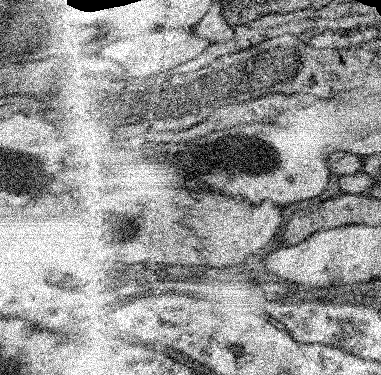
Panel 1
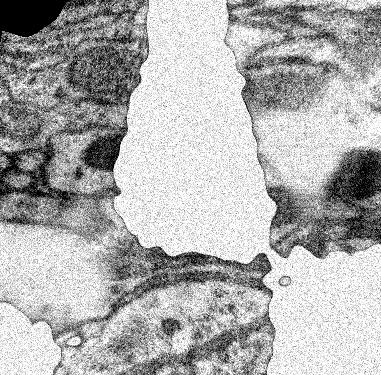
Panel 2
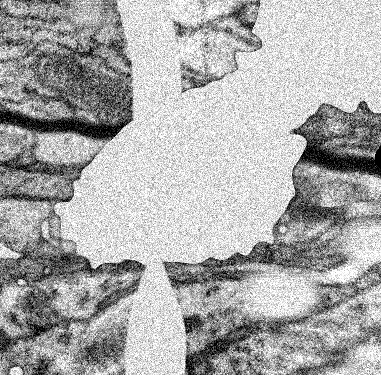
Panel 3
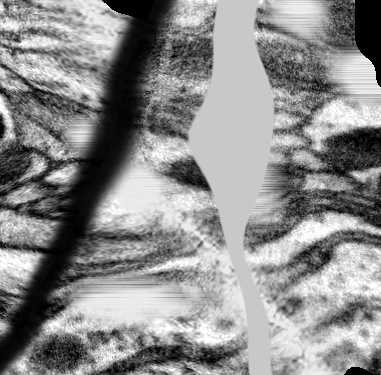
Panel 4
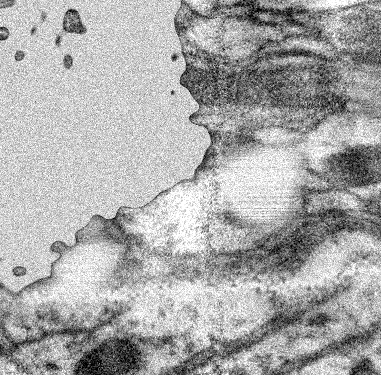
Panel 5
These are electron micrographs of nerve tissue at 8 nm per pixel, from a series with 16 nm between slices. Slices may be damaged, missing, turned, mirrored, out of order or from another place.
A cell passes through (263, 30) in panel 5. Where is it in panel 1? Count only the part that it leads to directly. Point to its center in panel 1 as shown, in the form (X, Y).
(151, 52)

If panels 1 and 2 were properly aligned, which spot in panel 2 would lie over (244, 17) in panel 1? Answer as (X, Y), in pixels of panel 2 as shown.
(121, 7)

